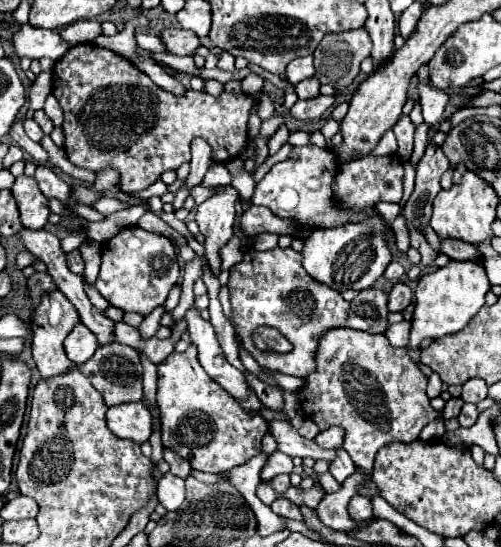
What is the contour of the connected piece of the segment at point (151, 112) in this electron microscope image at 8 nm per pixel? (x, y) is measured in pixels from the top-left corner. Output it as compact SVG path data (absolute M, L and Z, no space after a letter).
M79 44L61 56L53 66L53 96L59 100L65 114L63 132L65 132L65 152L71 164L75 166L93 166L99 172L103 168L113 168L119 172L119 190L125 194L141 192L149 188L163 172L177 170L183 162L191 160L189 144L193 136L203 136L213 148L213 160L227 162L241 154L247 146L247 118L253 106L249 96L233 96L223 92L219 98L213 98L207 92L187 90L185 96L173 96L171 92L159 88L145 72L133 66L127 58L95 46Z

